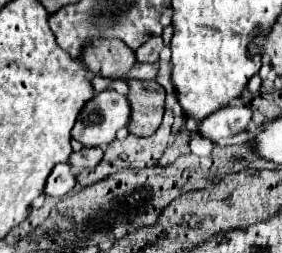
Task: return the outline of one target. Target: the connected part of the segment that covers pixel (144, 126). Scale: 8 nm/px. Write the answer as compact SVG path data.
M128 81L128 101L132 107L128 129L138 137L152 135L162 123L164 89L156 81Z

